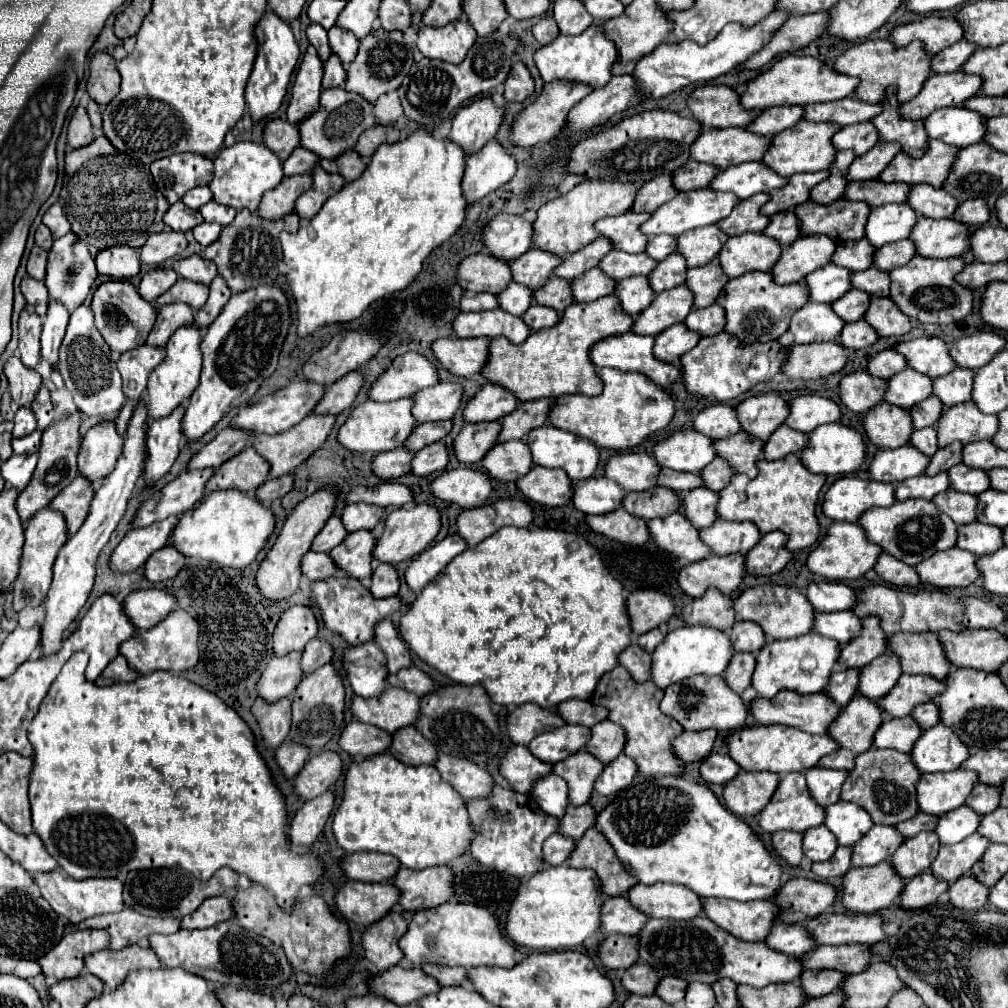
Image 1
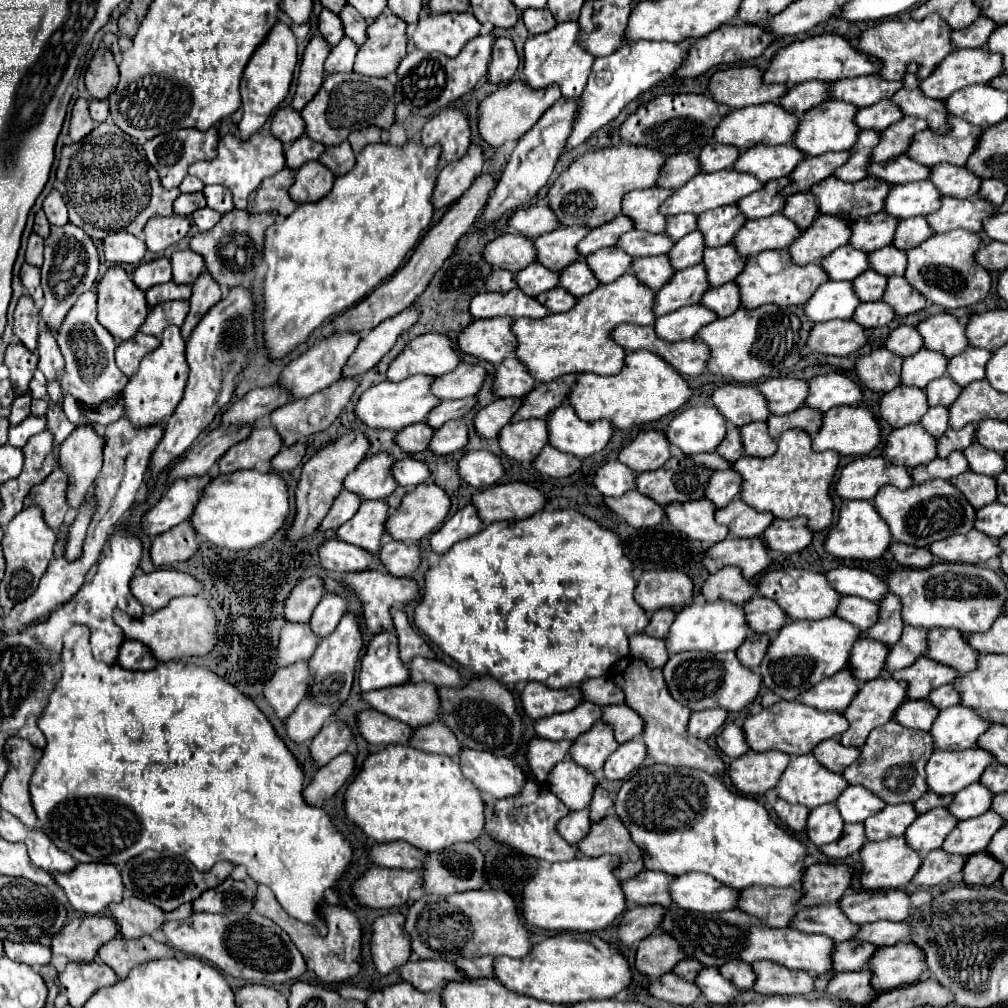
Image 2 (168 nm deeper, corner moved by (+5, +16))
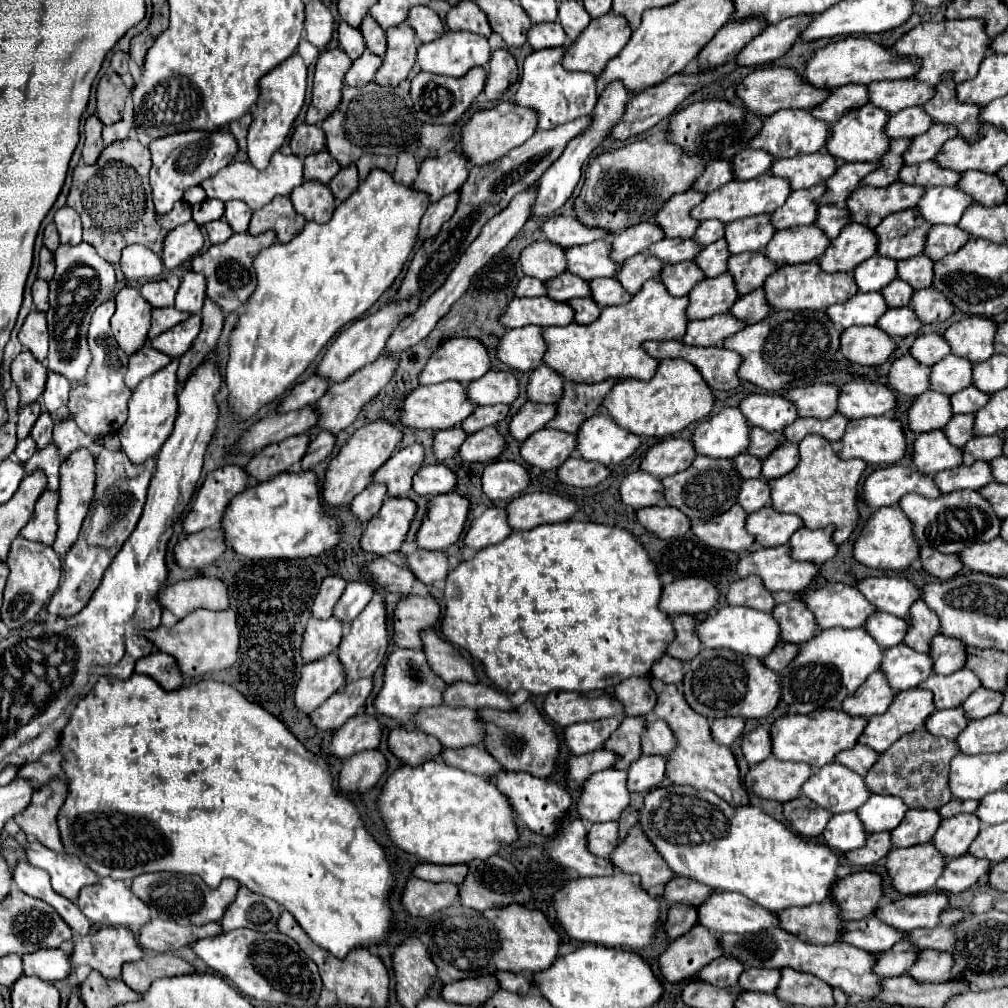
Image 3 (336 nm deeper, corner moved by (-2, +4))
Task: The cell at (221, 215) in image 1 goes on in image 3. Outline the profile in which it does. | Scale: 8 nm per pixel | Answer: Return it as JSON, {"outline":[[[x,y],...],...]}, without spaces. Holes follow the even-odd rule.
{"outline":[[[241,200],[225,202],[225,218],[227,218],[229,226],[233,228],[233,232],[247,232],[251,214],[253,214],[251,208]]]}

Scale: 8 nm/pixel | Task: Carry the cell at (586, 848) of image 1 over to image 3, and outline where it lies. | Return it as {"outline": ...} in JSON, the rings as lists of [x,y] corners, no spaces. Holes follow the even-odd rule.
{"outline":[[[635,826],[609,858],[621,872],[637,874],[653,898],[661,896],[665,884],[675,876],[641,826]]]}

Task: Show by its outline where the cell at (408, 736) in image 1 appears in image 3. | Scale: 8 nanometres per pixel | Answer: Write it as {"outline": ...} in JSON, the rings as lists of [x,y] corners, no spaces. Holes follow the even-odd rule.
{"outline":[[[479,746],[461,748],[461,750],[447,748],[443,750],[443,762],[481,778],[493,778],[495,774],[505,770],[485,748],[479,748]]]}

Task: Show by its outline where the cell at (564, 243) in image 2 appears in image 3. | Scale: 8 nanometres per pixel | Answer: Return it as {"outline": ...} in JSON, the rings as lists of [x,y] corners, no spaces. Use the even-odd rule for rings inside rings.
{"outline":[[[595,240],[591,244],[573,246],[565,250],[569,260],[569,272],[575,272],[583,280],[595,280],[601,276],[617,276],[621,264],[611,258],[611,244]]]}

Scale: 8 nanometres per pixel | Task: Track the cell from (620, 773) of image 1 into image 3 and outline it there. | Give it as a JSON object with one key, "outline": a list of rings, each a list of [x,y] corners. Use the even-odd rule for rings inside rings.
{"outline":[[[641,756],[629,768],[629,788],[631,792],[651,792],[655,790],[667,772],[667,756]]]}

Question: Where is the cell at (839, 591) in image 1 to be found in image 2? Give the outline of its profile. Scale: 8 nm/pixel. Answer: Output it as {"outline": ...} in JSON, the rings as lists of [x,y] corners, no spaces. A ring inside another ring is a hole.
{"outline":[[[838,566],[826,572],[826,580],[842,596],[860,596],[870,602],[878,602],[880,596],[888,592],[888,584],[882,578],[876,578],[868,570]]]}

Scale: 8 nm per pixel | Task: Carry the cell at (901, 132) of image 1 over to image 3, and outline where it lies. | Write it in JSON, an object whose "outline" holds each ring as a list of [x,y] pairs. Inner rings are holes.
{"outline":[[[951,74],[943,76],[943,80],[937,86],[937,94],[923,108],[935,122],[955,124],[955,128],[959,128],[959,134],[965,140],[979,140],[983,136],[979,120],[981,106],[959,102],[955,88],[957,84],[953,76]]]}

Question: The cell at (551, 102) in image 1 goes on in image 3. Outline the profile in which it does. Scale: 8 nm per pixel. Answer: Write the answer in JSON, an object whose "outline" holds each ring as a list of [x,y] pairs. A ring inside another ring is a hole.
{"outline":[[[501,102],[495,108],[479,110],[471,116],[471,120],[461,130],[461,152],[475,166],[491,164],[497,158],[505,156],[509,150],[529,140],[533,132],[535,132],[535,112],[531,112],[529,108],[515,108],[515,104],[511,102]]]}

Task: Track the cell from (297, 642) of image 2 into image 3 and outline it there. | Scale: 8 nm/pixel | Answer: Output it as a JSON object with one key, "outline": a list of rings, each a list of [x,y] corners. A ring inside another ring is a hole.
{"outline":[[[335,616],[327,620],[311,618],[307,624],[307,632],[303,636],[303,660],[313,662],[321,656],[331,654],[339,648],[343,636],[343,622]]]}

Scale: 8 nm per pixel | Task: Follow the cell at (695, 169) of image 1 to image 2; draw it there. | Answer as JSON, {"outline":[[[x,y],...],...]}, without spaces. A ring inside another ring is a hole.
{"outline":[[[706,144],[698,156],[698,164],[702,172],[718,172],[724,168],[732,168],[738,154],[738,148],[726,144]]]}

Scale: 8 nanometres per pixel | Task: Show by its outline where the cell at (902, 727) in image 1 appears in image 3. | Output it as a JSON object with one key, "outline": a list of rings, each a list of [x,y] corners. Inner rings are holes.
{"outline":[[[951,708],[951,710],[937,710],[933,716],[929,716],[927,720],[927,730],[933,736],[945,736],[945,738],[957,738],[959,732],[967,726],[969,718],[965,716],[965,710],[959,708]]]}

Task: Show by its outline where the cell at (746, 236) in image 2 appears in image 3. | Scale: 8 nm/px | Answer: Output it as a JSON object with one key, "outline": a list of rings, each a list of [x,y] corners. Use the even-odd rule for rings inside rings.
{"outline":[[[813,224],[803,228],[777,230],[765,252],[777,264],[801,264],[817,260],[829,244],[831,240],[825,236],[825,232]]]}

